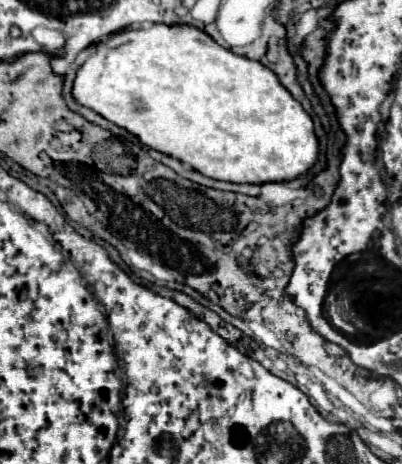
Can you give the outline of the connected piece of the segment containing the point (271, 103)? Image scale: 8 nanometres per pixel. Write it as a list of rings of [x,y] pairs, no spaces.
[[[152,24],[150,28],[106,34],[96,52],[80,66],[72,96],[112,124],[124,128],[144,146],[172,156],[196,172],[226,182],[282,182],[304,174],[318,158],[312,118],[260,62],[218,46],[206,32],[186,24]]]

